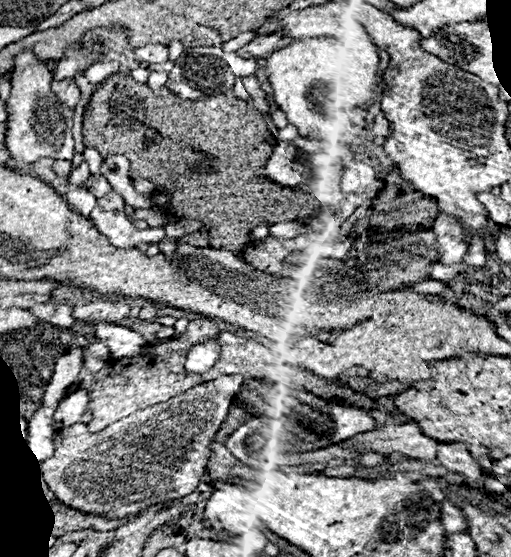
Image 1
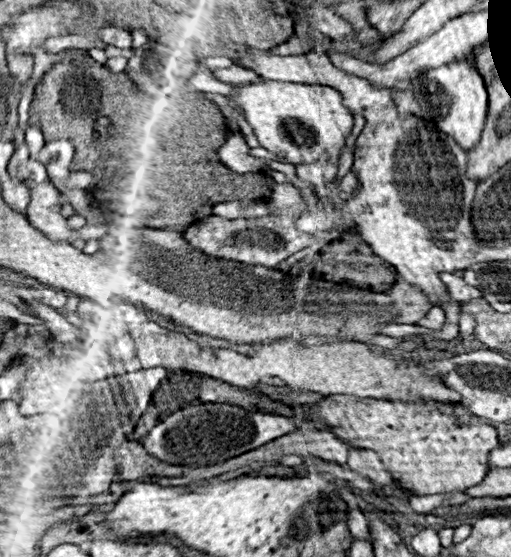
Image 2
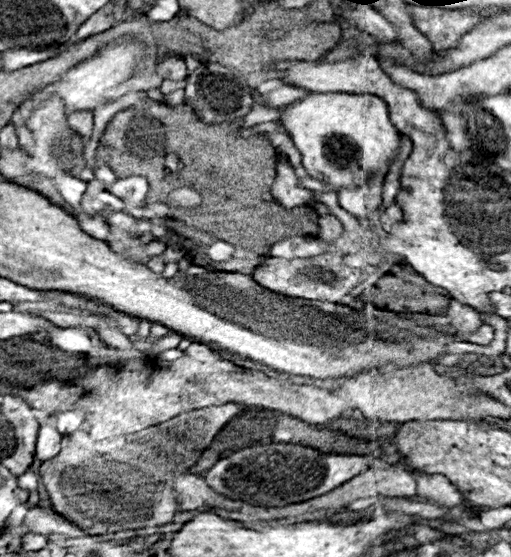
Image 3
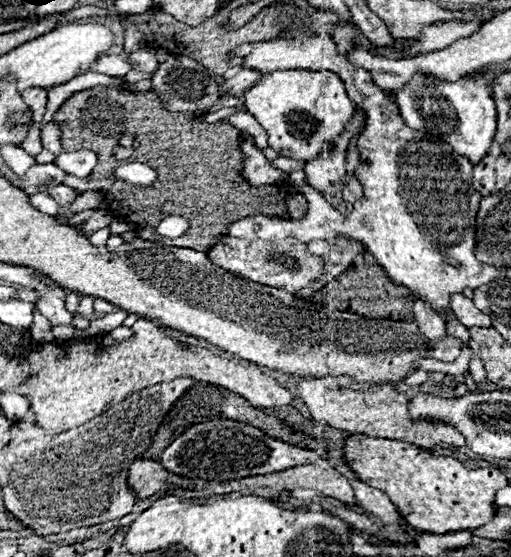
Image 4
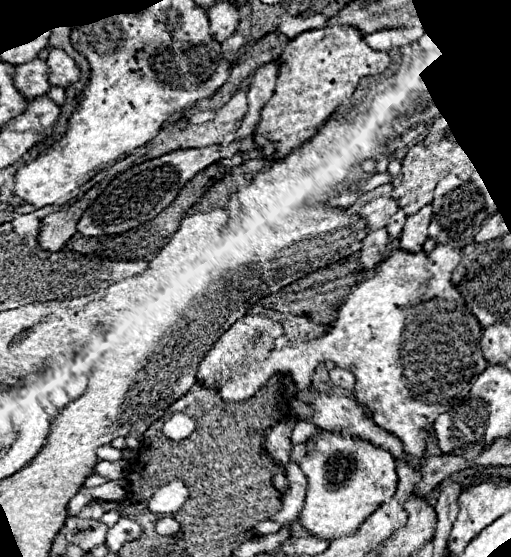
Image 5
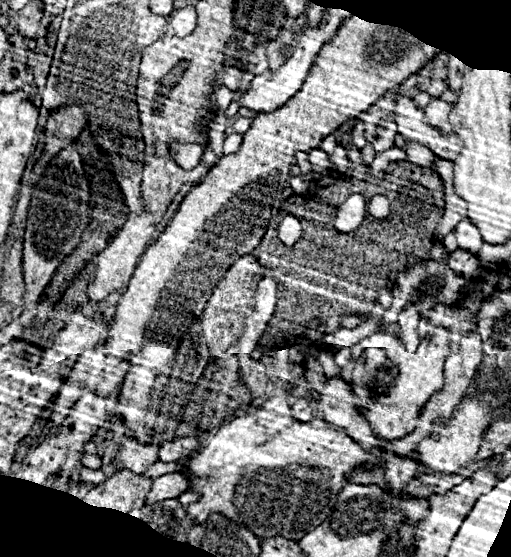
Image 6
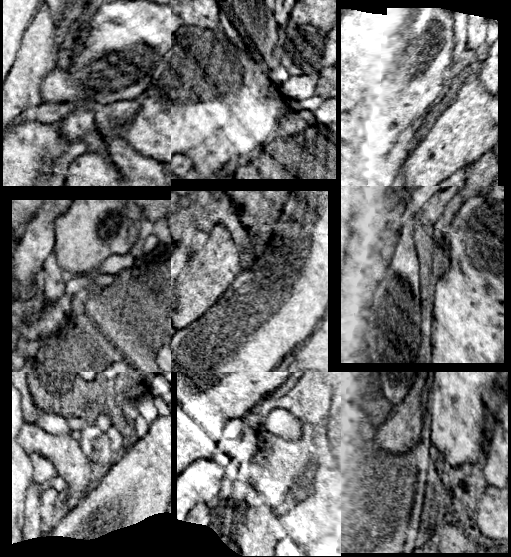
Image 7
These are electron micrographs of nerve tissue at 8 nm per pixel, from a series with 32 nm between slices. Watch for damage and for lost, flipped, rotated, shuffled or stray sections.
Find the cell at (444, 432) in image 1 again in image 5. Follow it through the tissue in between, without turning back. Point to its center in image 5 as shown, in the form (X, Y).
(319, 66)

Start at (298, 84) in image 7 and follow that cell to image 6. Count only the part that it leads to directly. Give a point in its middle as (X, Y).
(169, 486)

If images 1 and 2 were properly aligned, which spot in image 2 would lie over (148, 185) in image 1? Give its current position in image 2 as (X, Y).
(90, 178)

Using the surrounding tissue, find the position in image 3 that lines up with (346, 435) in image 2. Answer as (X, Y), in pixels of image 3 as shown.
(416, 464)

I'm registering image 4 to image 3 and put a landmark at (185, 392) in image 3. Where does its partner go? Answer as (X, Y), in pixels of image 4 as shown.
(134, 371)

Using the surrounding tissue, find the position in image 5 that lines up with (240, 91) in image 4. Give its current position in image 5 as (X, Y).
(306, 536)

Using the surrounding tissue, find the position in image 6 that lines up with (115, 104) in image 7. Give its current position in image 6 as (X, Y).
(366, 482)

